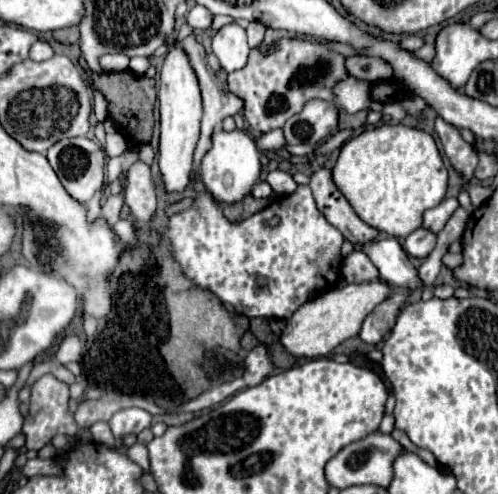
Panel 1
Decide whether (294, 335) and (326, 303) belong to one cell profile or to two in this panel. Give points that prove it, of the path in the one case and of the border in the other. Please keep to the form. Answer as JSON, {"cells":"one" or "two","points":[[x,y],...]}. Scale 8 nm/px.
{"cells":"one","points":[[312,320]]}

